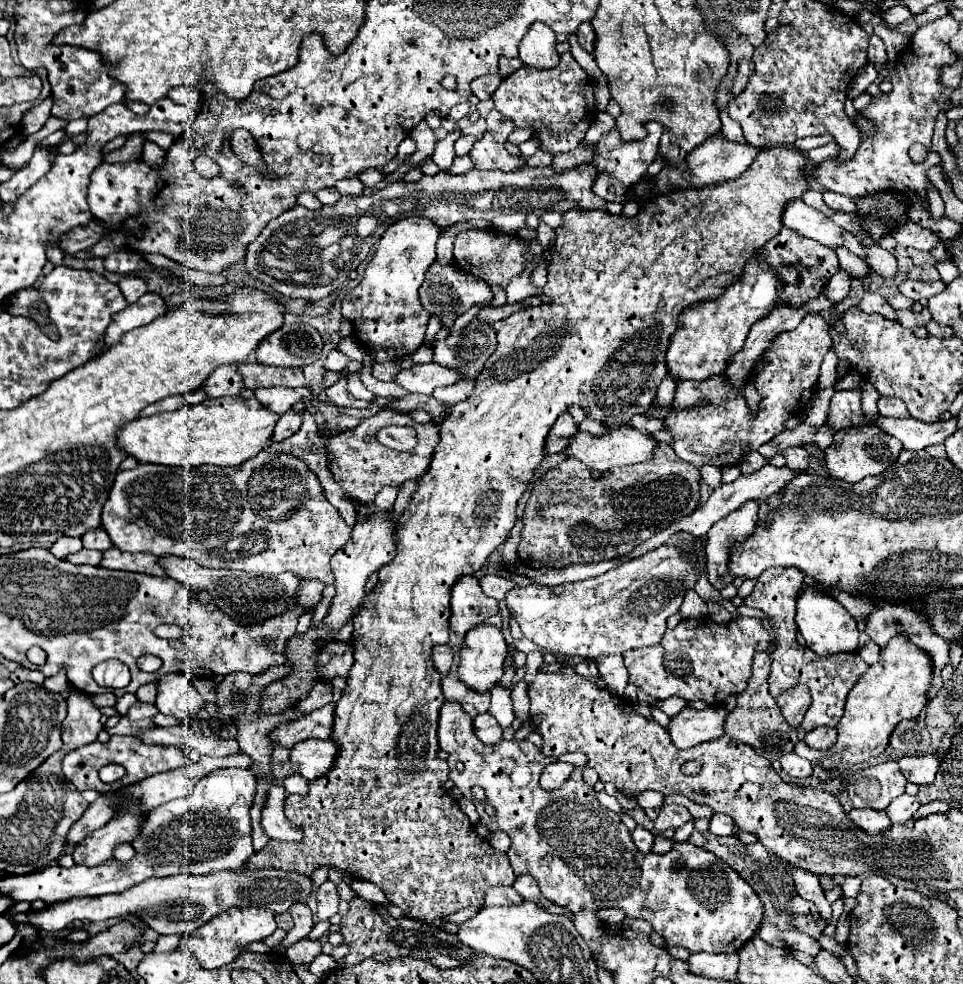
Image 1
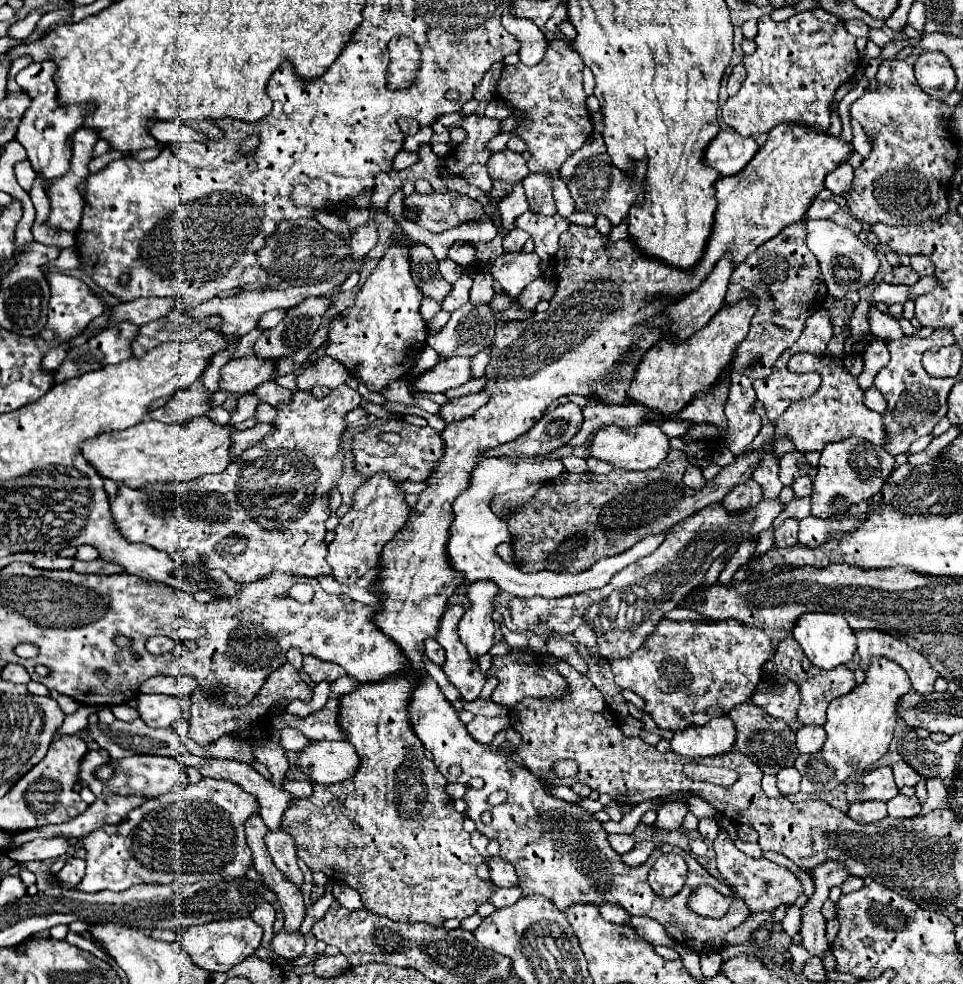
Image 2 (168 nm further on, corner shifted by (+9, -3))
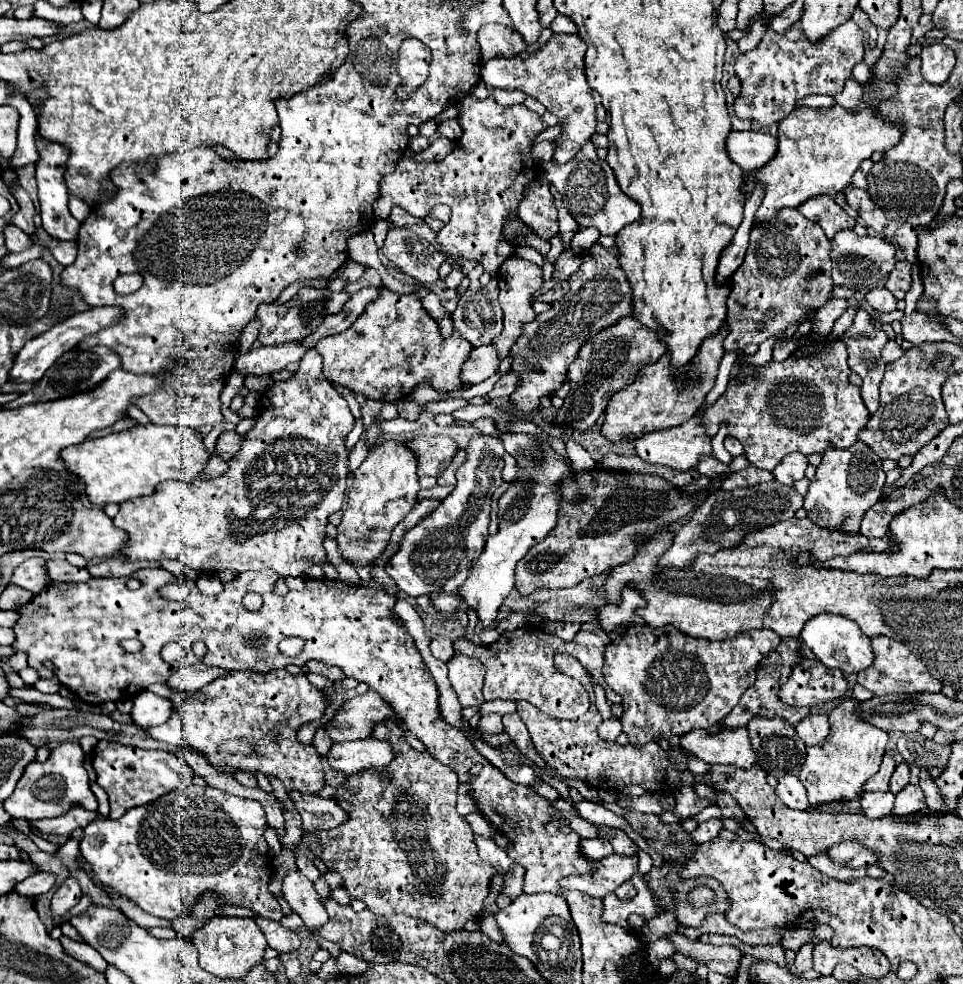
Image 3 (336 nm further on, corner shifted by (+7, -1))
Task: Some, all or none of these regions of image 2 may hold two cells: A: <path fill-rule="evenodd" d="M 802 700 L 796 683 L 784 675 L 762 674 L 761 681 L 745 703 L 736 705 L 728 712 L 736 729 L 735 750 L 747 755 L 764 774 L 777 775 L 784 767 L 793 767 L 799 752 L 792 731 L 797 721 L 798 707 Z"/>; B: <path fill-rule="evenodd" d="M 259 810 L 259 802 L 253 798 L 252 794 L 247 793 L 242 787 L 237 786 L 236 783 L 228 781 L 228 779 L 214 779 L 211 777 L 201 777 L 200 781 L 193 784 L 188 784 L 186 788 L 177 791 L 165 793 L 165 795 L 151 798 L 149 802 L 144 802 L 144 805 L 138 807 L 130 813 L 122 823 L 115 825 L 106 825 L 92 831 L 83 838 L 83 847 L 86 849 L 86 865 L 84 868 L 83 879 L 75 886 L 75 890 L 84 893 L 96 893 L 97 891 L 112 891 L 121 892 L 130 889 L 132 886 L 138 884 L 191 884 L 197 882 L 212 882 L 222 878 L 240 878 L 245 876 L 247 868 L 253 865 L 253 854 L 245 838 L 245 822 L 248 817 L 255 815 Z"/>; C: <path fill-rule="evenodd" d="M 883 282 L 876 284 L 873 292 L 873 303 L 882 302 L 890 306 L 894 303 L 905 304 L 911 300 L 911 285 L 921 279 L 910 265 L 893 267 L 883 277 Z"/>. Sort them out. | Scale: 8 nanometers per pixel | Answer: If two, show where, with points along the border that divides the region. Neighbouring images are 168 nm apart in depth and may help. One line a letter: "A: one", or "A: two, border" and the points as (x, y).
A: two, border (751, 699), (773, 718), (780, 718), (790, 726)
B: one
C: two, border (883, 282), (903, 283), (910, 286)

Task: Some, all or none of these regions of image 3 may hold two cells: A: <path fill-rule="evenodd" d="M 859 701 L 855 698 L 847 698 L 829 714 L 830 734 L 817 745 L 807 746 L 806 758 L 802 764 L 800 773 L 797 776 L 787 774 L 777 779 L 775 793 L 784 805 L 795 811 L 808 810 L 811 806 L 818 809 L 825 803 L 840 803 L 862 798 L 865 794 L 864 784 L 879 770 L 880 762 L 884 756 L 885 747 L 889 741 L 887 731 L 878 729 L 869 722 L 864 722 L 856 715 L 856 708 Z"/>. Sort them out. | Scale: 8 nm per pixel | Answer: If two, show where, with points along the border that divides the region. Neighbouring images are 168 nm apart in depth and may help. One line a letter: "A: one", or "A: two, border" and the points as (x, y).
A: two, border (797, 775), (805, 788), (806, 798), (810, 806)

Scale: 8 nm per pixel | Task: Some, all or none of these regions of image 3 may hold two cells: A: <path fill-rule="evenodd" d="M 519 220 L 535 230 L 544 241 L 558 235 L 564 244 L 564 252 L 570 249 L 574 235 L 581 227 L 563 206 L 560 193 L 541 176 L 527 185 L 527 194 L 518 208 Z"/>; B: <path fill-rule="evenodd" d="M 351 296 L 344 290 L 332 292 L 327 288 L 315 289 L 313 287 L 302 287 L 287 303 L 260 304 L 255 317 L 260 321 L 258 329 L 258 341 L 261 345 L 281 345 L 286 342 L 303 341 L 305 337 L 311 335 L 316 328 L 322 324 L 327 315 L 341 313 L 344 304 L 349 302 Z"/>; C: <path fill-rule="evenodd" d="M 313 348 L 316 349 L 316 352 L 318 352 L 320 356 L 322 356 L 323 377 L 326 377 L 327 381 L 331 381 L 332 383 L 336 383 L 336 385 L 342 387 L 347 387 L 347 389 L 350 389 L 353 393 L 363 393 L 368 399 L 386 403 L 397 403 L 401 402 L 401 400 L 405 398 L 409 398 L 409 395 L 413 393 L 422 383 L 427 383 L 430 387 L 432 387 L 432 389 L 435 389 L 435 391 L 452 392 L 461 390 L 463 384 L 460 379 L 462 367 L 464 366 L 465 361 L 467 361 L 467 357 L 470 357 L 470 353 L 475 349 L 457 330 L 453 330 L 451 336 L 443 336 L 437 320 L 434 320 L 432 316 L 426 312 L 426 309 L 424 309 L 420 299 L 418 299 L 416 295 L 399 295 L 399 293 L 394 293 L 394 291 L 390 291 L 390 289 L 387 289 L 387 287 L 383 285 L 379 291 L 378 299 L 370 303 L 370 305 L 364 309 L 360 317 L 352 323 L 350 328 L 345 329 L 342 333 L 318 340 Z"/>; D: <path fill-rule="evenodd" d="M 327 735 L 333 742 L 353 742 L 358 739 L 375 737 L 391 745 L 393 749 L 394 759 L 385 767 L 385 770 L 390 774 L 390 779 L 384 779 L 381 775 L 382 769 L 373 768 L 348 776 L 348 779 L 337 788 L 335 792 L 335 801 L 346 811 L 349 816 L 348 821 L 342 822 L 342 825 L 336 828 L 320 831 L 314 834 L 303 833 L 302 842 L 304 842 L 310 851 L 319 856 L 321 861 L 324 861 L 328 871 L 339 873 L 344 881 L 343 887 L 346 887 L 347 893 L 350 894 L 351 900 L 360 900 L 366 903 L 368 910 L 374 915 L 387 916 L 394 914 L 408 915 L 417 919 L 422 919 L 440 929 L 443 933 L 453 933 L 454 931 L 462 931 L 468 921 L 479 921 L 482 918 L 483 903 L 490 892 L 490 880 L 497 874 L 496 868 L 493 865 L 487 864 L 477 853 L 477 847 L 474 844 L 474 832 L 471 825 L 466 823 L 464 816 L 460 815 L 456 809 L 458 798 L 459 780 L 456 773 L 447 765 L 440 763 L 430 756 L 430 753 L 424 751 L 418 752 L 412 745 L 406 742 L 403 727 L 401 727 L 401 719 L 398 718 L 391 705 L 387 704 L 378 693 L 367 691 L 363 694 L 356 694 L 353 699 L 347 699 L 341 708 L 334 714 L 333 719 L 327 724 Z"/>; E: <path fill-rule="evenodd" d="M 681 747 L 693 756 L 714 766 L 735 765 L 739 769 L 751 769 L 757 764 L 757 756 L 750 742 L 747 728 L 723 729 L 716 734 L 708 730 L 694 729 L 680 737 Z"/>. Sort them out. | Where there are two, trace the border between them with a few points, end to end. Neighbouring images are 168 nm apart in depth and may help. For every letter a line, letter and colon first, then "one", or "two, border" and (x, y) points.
A: two, border (550, 185), (548, 187), (549, 191), (554, 199), (557, 212), (557, 234)
B: one
C: one
D: two, border (400, 726), (394, 721), (380, 721), (374, 727), (371, 736)
E: one

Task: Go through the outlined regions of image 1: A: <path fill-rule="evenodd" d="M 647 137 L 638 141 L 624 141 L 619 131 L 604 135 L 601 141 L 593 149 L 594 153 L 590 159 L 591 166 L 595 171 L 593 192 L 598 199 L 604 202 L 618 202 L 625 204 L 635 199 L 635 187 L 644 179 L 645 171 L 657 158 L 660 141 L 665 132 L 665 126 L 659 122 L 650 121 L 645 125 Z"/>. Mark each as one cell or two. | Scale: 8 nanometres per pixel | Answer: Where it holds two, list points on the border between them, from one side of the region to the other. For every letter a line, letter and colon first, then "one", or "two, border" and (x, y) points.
A: one

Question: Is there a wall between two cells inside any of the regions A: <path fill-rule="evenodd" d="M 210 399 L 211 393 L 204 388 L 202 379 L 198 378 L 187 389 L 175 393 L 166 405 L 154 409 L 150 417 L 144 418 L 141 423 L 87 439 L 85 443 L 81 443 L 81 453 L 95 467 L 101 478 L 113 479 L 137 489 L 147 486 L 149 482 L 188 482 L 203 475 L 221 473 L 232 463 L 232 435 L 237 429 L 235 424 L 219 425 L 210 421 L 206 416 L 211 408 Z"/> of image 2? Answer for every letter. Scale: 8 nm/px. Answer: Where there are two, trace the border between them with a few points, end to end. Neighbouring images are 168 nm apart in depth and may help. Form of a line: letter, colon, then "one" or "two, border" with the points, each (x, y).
A: two, border (205, 414), (193, 416), (182, 423), (164, 422), (149, 417)

